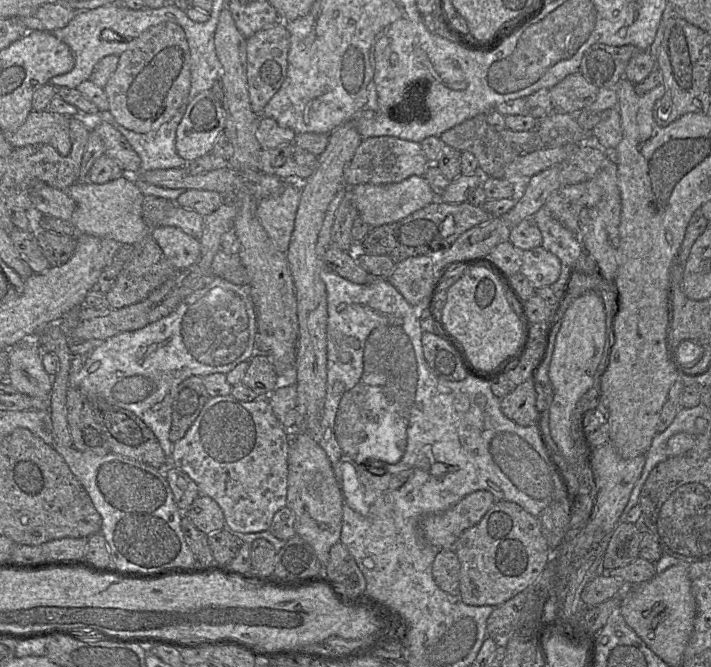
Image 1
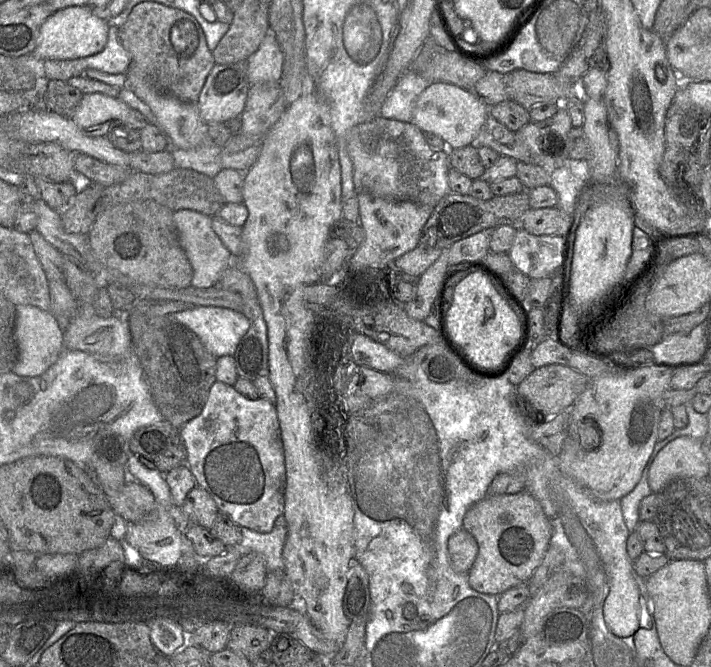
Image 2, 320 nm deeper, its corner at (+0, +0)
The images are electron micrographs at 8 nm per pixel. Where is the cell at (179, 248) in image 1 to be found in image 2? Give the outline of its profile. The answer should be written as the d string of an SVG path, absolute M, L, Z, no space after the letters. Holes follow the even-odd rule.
M180 209L173 213L178 237L182 248L193 268L191 284L196 288L208 288L217 285L221 274L232 263L230 251L224 246L212 228L212 217L190 209Z

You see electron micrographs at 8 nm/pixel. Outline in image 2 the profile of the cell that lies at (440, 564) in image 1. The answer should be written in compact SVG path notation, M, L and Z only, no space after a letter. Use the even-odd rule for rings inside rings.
M460 528L450 535L447 550L452 569L460 574L468 574L478 552L475 538Z

